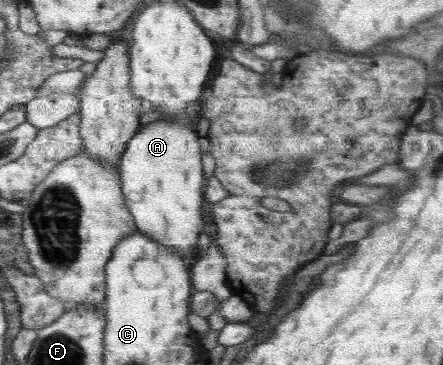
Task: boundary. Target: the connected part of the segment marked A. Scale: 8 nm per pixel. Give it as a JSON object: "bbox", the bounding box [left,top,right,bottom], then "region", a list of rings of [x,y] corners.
{"bbox":[118,117,207,265],"region":[[[179,117],[175,120],[158,120],[144,126],[131,140],[128,140],[118,168],[122,180],[123,198],[138,230],[146,238],[152,238],[154,242],[160,242],[162,246],[174,249],[174,254],[178,254],[191,265],[198,257],[196,249],[198,236],[204,228],[202,204],[205,202],[207,179],[204,177],[200,161],[198,134],[189,128],[189,121],[188,117]]]}

